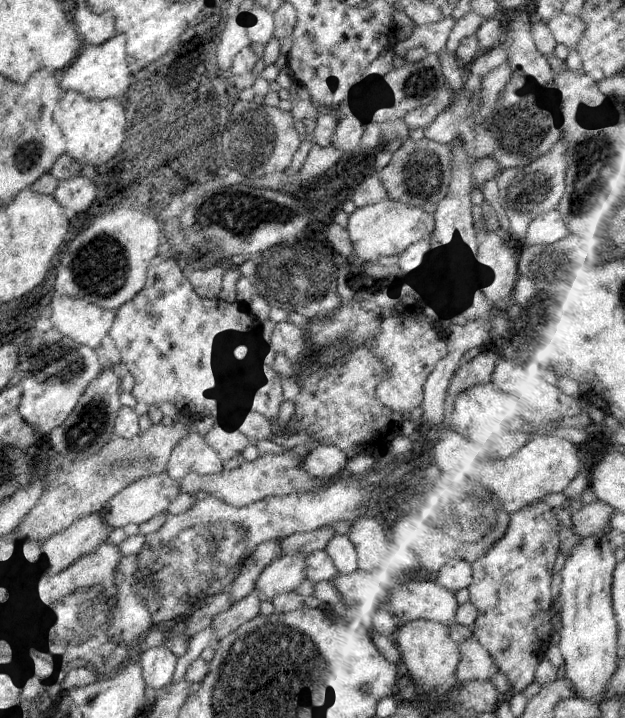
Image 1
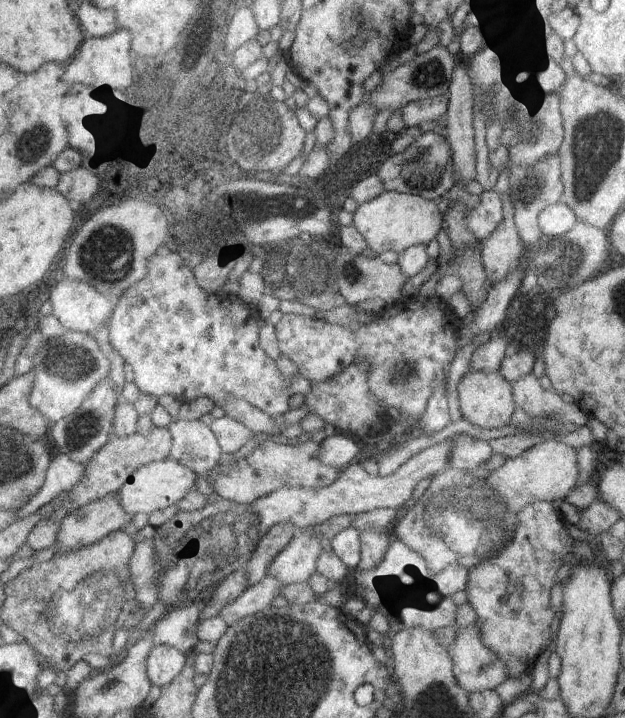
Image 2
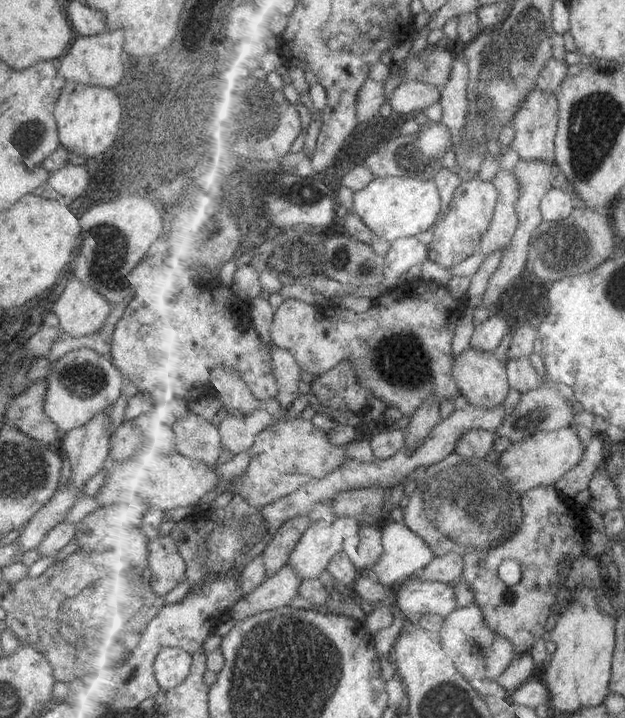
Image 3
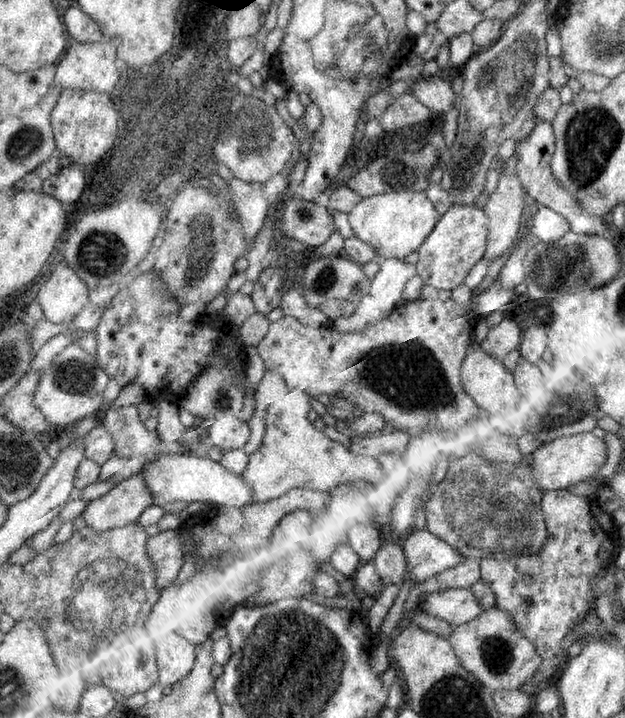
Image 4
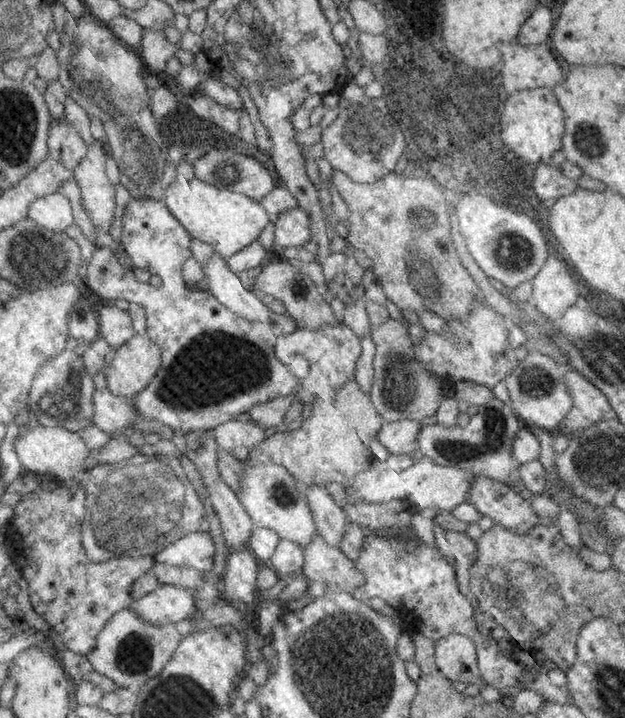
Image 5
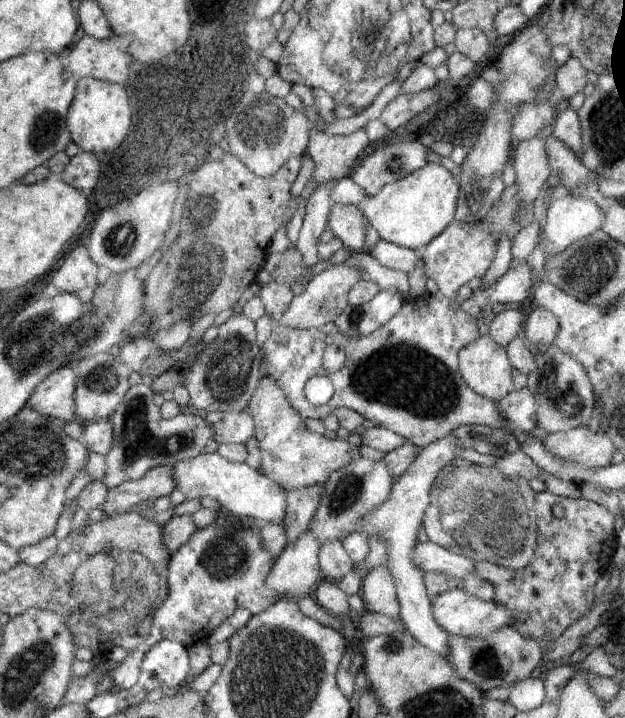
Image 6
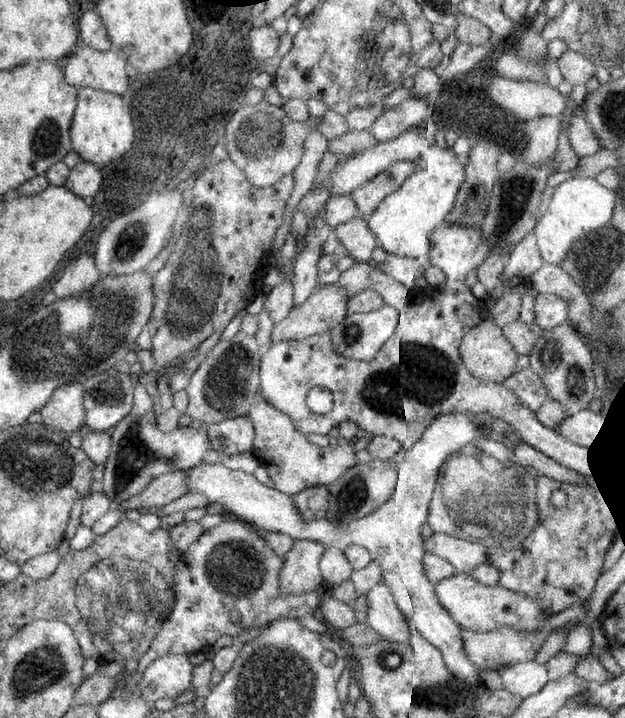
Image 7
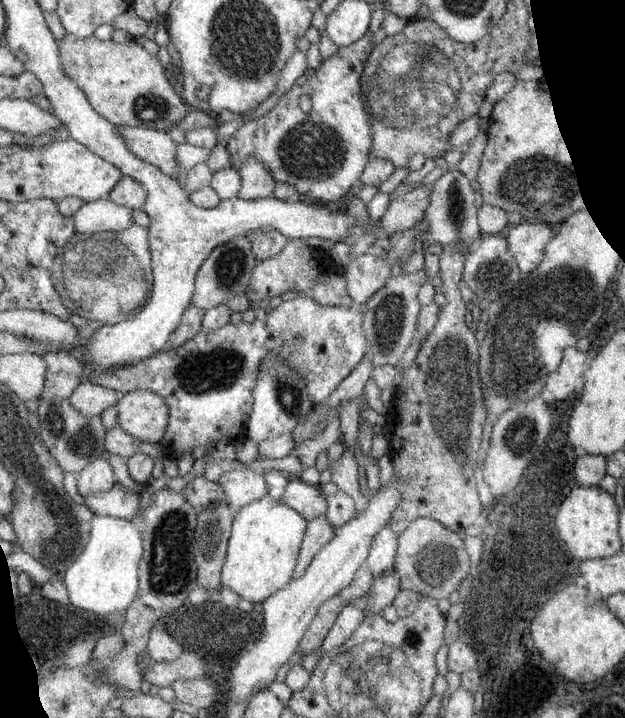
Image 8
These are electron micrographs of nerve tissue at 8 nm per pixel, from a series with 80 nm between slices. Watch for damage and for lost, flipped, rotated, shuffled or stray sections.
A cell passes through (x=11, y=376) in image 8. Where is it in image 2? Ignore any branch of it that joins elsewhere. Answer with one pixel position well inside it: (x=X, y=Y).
(x=549, y=471)

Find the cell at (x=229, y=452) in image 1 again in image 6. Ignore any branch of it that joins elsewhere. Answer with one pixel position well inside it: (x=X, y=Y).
(x=233, y=427)

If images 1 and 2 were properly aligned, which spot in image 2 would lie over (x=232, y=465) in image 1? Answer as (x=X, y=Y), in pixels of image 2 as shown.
(x=235, y=459)

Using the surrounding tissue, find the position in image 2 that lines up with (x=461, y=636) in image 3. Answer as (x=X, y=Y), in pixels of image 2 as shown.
(x=466, y=649)

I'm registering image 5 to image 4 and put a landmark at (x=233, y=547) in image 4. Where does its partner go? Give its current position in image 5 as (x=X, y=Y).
(x=388, y=537)

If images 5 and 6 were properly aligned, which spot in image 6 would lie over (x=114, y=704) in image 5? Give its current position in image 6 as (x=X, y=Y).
(x=504, y=712)

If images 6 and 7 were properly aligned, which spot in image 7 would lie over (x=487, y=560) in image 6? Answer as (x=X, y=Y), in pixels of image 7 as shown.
(x=487, y=549)

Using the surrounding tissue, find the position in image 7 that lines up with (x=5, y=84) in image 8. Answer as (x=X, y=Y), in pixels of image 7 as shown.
(x=514, y=708)

